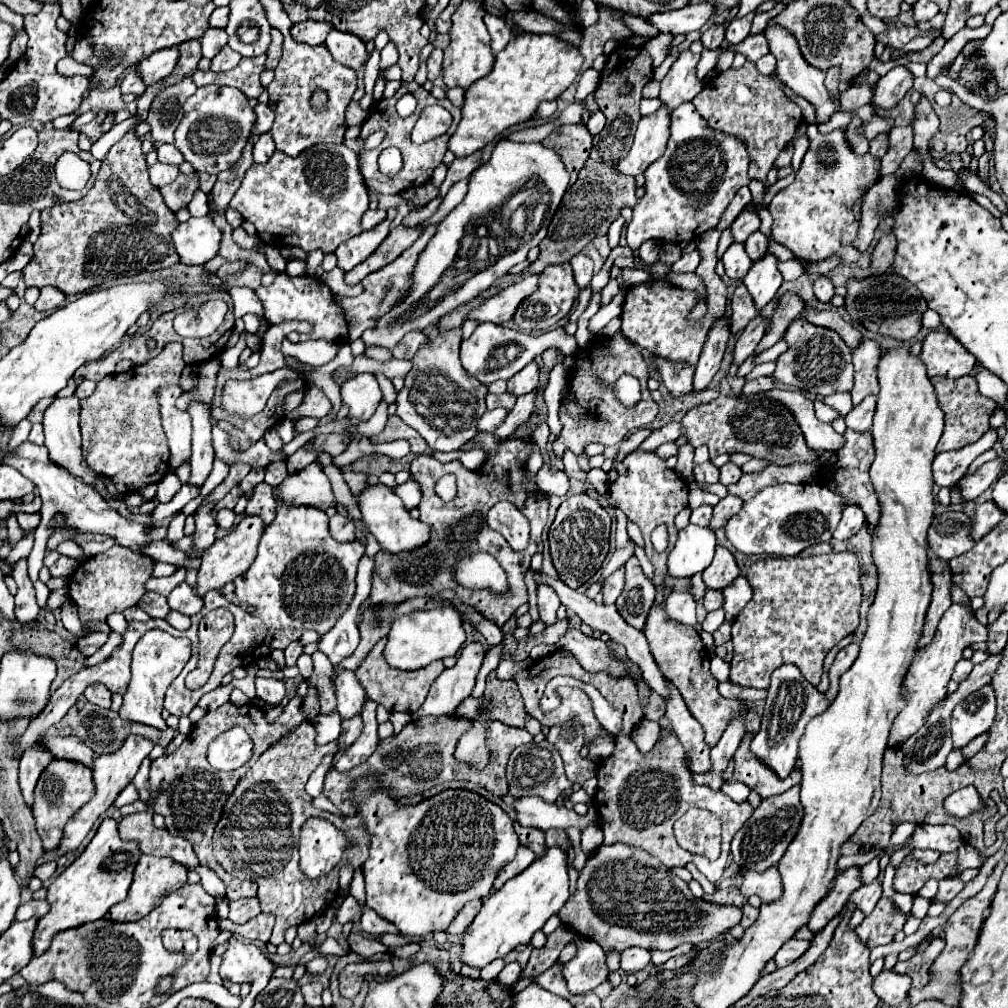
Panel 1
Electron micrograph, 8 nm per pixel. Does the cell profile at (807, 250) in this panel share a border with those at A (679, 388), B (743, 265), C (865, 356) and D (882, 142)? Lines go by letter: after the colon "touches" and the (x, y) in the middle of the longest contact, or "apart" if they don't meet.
A: apart
B: apart
C: apart
D: touches (873, 155)

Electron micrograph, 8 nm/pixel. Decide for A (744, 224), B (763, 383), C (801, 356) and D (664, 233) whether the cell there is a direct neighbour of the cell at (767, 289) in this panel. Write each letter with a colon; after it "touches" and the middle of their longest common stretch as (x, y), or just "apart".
A: apart
B: apart
C: apart
D: apart

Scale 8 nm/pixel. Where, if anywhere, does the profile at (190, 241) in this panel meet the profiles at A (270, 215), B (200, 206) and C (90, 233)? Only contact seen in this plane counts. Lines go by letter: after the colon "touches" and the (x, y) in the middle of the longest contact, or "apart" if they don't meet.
A: apart
B: touches (199, 216)
C: touches (174, 245)

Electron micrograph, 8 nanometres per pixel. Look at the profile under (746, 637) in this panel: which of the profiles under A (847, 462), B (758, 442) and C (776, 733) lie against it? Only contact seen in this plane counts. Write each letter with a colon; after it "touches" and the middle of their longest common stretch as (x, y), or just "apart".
A: apart
B: apart
C: touches (795, 666)

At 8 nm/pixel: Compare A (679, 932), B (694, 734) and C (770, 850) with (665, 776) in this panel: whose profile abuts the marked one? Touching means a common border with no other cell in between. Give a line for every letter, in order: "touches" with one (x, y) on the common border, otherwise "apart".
A: touches (641, 850)
B: touches (675, 734)
C: touches (738, 830)

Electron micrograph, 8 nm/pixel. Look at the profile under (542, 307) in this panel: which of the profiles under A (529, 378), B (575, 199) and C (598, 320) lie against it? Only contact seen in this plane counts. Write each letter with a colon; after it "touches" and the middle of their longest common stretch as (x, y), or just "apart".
A: apart
B: touches (557, 264)
C: apart

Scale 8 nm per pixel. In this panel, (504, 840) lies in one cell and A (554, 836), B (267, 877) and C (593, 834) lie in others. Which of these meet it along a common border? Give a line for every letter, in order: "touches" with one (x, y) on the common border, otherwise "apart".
A: apart
B: touches (368, 837)
C: apart

